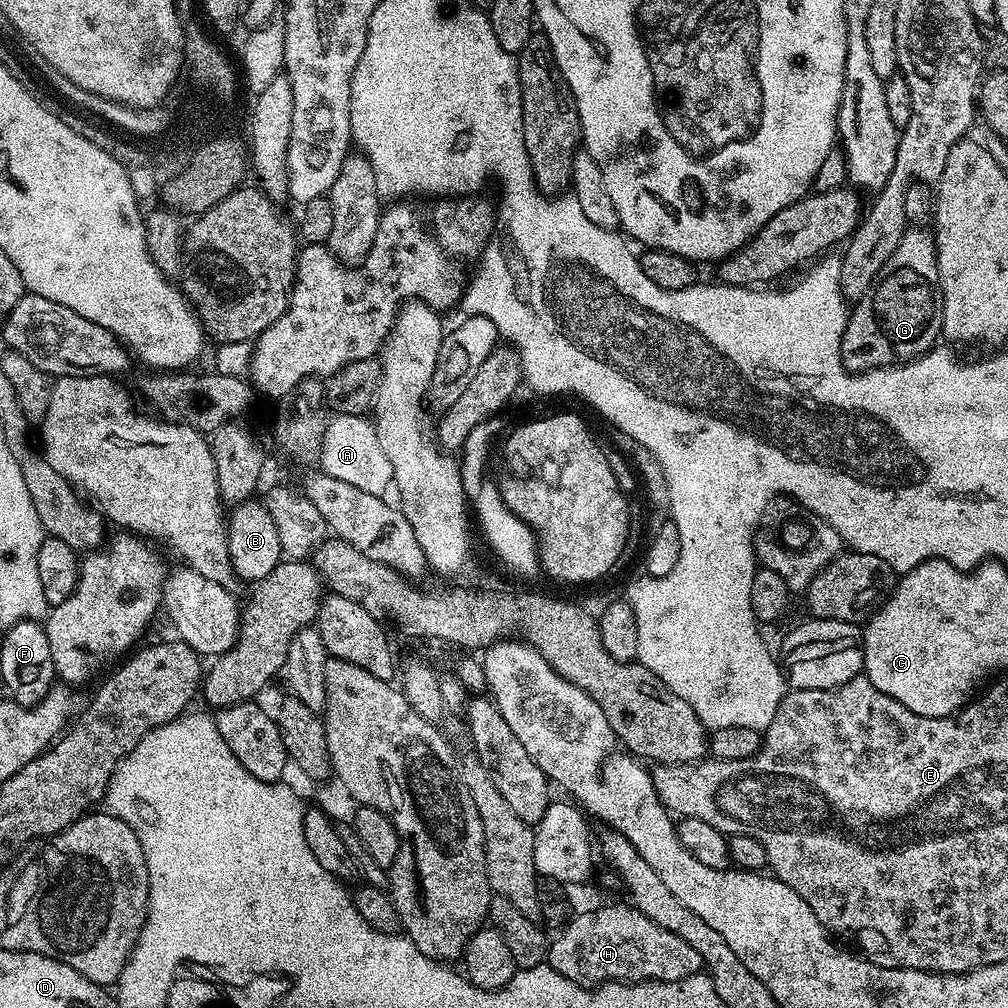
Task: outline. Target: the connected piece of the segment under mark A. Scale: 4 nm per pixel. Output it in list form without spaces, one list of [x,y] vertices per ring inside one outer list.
[[[337,413],[334,420],[330,420],[324,427],[323,444],[320,447],[320,458],[318,461],[321,471],[330,474],[331,477],[338,478],[339,481],[347,482],[350,486],[362,490],[363,493],[384,496],[387,488],[392,484],[393,471],[390,462],[387,461],[386,454],[379,445],[375,425],[364,416],[342,415]]]

